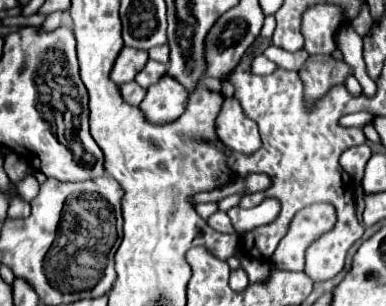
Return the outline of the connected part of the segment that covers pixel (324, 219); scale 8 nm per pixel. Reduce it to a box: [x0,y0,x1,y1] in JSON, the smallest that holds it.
[270,203,336,271]

